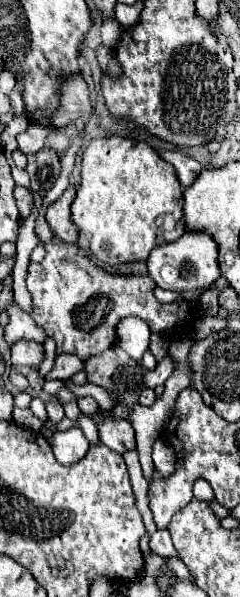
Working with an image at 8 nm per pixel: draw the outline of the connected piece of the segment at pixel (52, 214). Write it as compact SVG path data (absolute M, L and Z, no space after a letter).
M68 187L62 193L62 197L46 209L46 221L52 229L52 233L58 239L62 239L64 243L76 243L76 239L78 239L78 231L74 229L74 223L70 221L70 205L74 201L74 193L76 193L76 189Z

